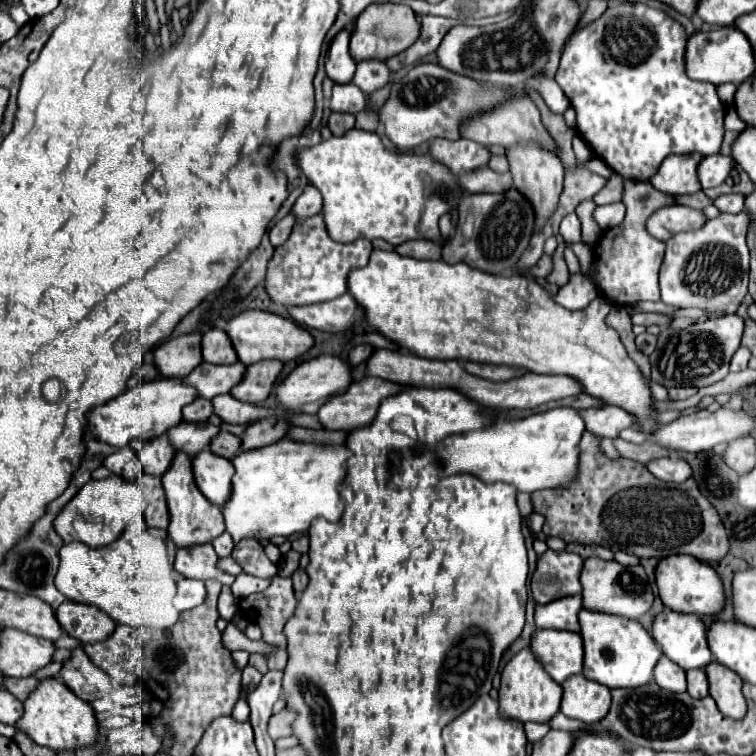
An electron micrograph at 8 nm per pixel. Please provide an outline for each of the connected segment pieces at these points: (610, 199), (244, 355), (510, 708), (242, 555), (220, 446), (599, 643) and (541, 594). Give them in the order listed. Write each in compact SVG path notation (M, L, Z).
M612 173L612 177L608 179L608 187L604 187L604 191L600 191L594 197L596 205L606 205L606 203L614 203L620 201L622 195L622 177L618 173Z
M248 309L248 311L242 311L234 317L230 317L224 325L224 331L228 333L228 337L236 349L236 355L244 365L250 365L250 363L262 361L262 359L290 361L290 359L300 357L314 345L314 339L308 333L308 329L304 329L298 323L284 319L280 315L274 315L270 311L258 311L258 309Z
M530 645L518 651L504 667L502 671L502 685L500 685L500 713L506 717L526 721L540 721L548 723L552 715L560 711L560 699L562 699L562 687L546 673L544 665L536 659Z
M242 539L234 547L232 557L240 563L244 573L248 573L248 575L262 577L262 579L272 579L278 573L278 567L272 565L272 561L266 557L264 547L254 539Z
M220 431L212 441L210 441L210 449L226 459L232 459L238 451L240 451L240 437L228 433L228 431Z
M580 611L580 635L584 639L584 671L582 675L610 689L642 687L654 681L654 667L664 655L654 637L632 619L616 619L616 615L592 615Z
M548 549L542 557L538 557L538 567L530 583L536 603L546 605L554 599L582 593L582 583L580 583L582 565L584 559L568 551L556 553Z

